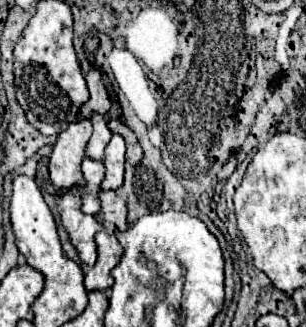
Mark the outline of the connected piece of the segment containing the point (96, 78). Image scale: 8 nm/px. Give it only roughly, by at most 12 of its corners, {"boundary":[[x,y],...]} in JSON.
{"boundary":[[101,71],[85,75],[89,101],[81,107],[85,117],[105,115],[111,107],[109,93],[101,83]]}

